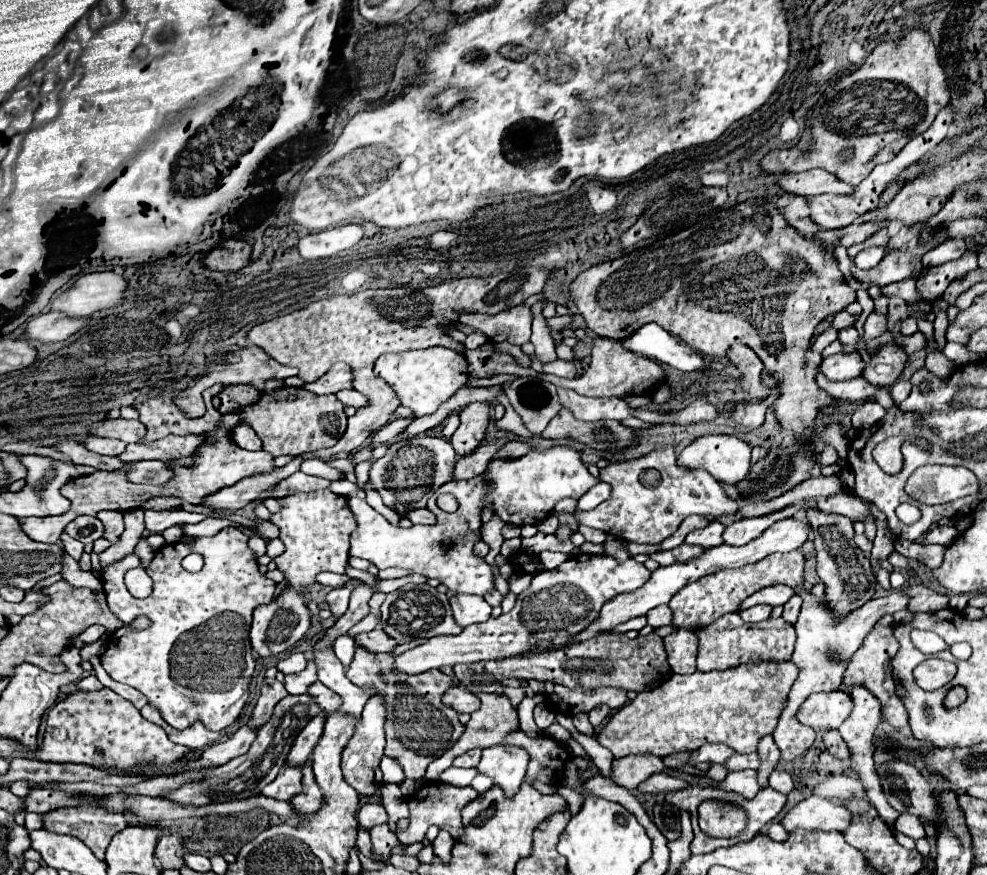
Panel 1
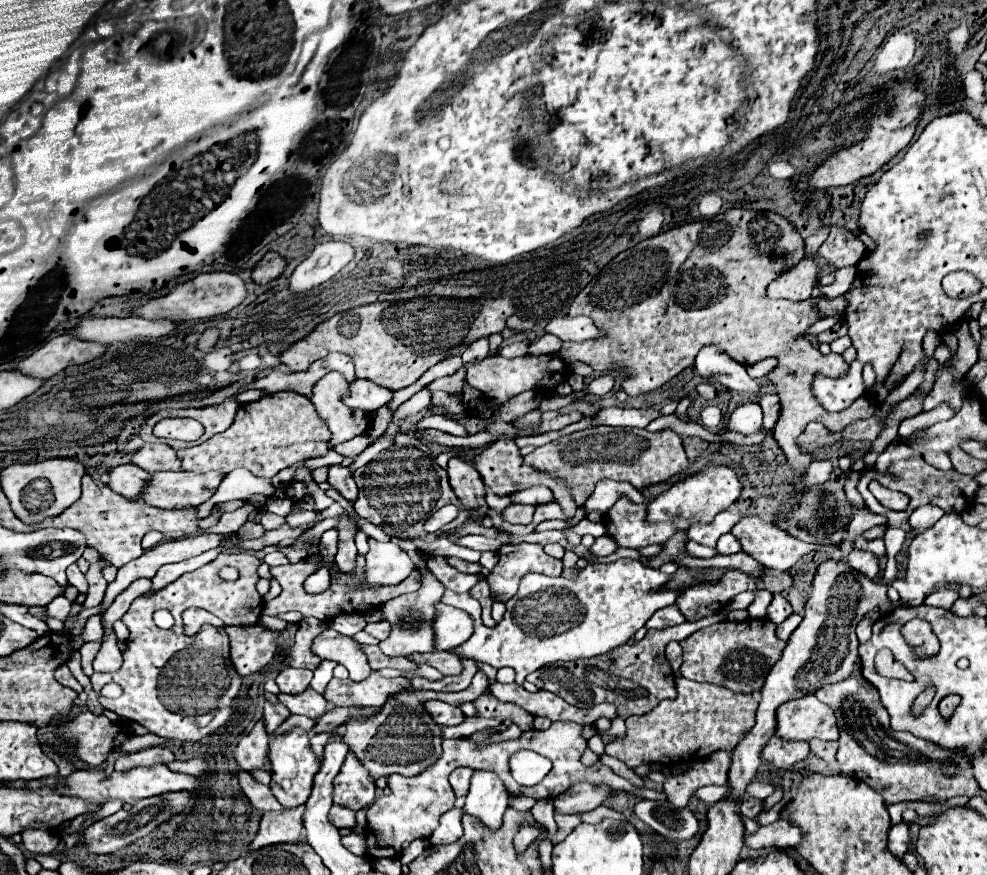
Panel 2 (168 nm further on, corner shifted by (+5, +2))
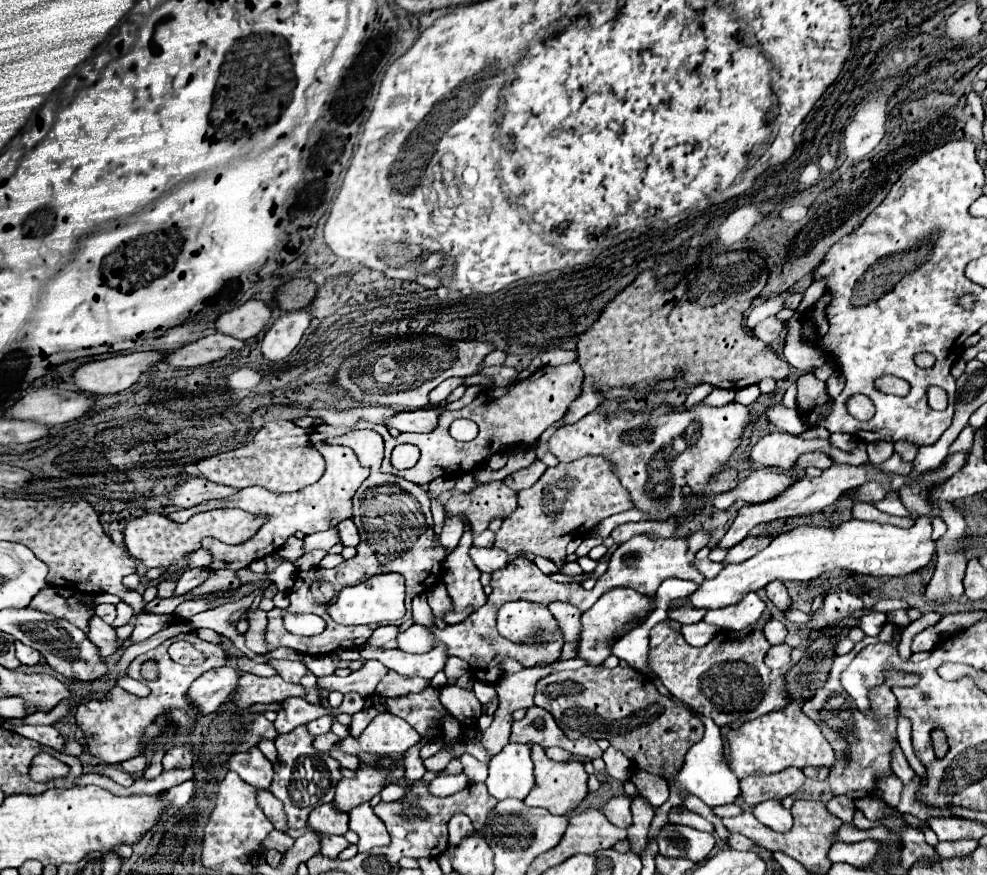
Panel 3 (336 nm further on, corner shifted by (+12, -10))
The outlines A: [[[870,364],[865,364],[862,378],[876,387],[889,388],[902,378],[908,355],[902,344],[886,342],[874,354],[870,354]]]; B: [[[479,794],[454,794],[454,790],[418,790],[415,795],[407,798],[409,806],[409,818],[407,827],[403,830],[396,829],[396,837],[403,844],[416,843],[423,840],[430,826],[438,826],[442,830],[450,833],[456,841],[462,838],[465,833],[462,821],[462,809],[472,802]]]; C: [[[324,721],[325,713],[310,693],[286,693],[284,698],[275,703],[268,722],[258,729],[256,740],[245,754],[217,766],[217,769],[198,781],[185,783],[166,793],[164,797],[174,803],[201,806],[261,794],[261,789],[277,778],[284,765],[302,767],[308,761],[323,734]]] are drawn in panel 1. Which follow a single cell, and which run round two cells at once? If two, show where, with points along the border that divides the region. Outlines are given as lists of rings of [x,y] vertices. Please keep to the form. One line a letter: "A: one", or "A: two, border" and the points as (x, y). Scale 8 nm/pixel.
A: one
B: one
C: two, border (322, 713), (316, 714), (297, 733), (287, 751), (285, 764)

